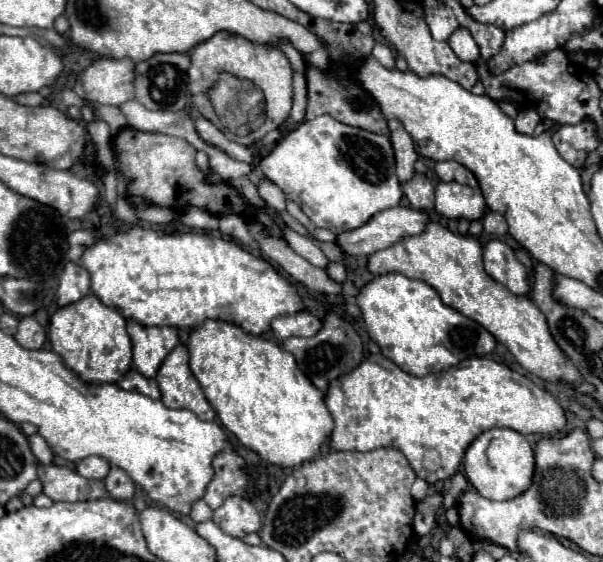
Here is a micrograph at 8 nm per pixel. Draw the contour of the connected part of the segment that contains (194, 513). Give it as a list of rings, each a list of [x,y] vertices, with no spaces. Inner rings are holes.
[[[196,501],[190,509],[190,517],[194,523],[202,523],[202,521],[208,521],[212,517],[212,509],[204,503],[204,501]]]

